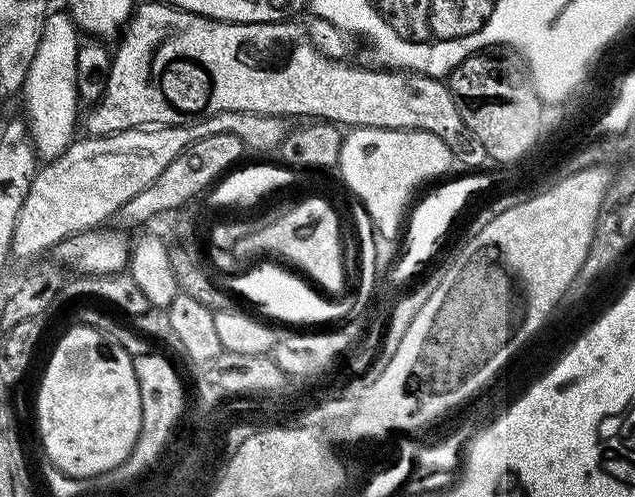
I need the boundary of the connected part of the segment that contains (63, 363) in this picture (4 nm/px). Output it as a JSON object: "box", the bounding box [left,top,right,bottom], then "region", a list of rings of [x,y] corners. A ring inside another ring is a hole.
{"box":[37,325,141,479],"region":[[[89,325],[67,330],[58,339],[37,389],[37,429],[41,432],[41,445],[49,456],[48,464],[66,477],[101,479],[120,467],[131,455],[141,430],[141,400],[133,358],[121,345],[107,341],[105,345],[100,331]]]}

